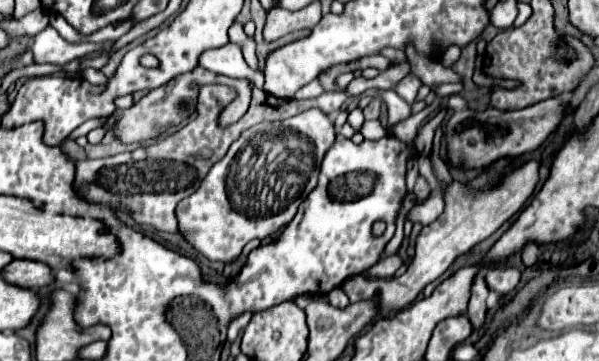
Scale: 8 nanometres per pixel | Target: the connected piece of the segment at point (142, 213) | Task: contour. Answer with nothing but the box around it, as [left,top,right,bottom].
[72,61,410,233]

